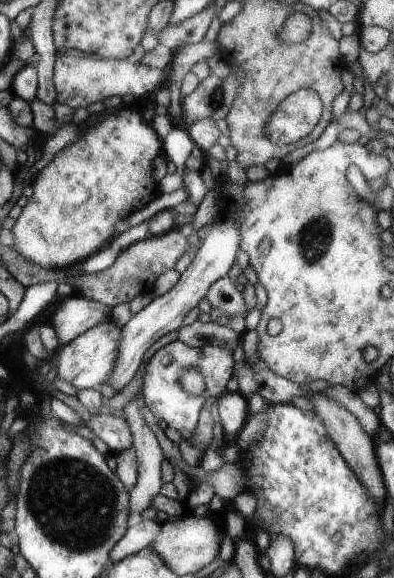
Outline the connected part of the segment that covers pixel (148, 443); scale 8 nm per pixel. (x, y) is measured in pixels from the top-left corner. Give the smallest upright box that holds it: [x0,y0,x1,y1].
[122,395,165,523]

